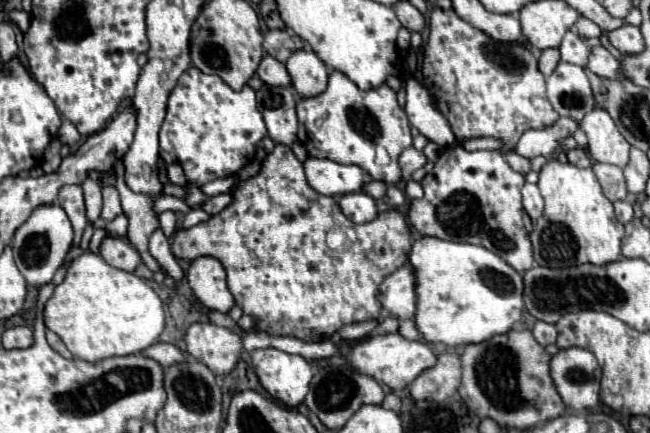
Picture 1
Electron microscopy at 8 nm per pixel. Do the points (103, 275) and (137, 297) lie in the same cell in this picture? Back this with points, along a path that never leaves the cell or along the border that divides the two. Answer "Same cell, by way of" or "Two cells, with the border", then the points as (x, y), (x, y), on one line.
Same cell, by way of (127, 304)

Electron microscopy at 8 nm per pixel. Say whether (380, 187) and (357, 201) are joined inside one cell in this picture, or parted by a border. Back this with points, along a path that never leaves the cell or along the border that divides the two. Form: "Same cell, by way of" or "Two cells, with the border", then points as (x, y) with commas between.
Two cells, with the border (362, 191), (364, 192), (364, 194), (368, 194), (368, 196), (371, 196), (372, 198), (374, 198), (375, 201), (379, 203)

